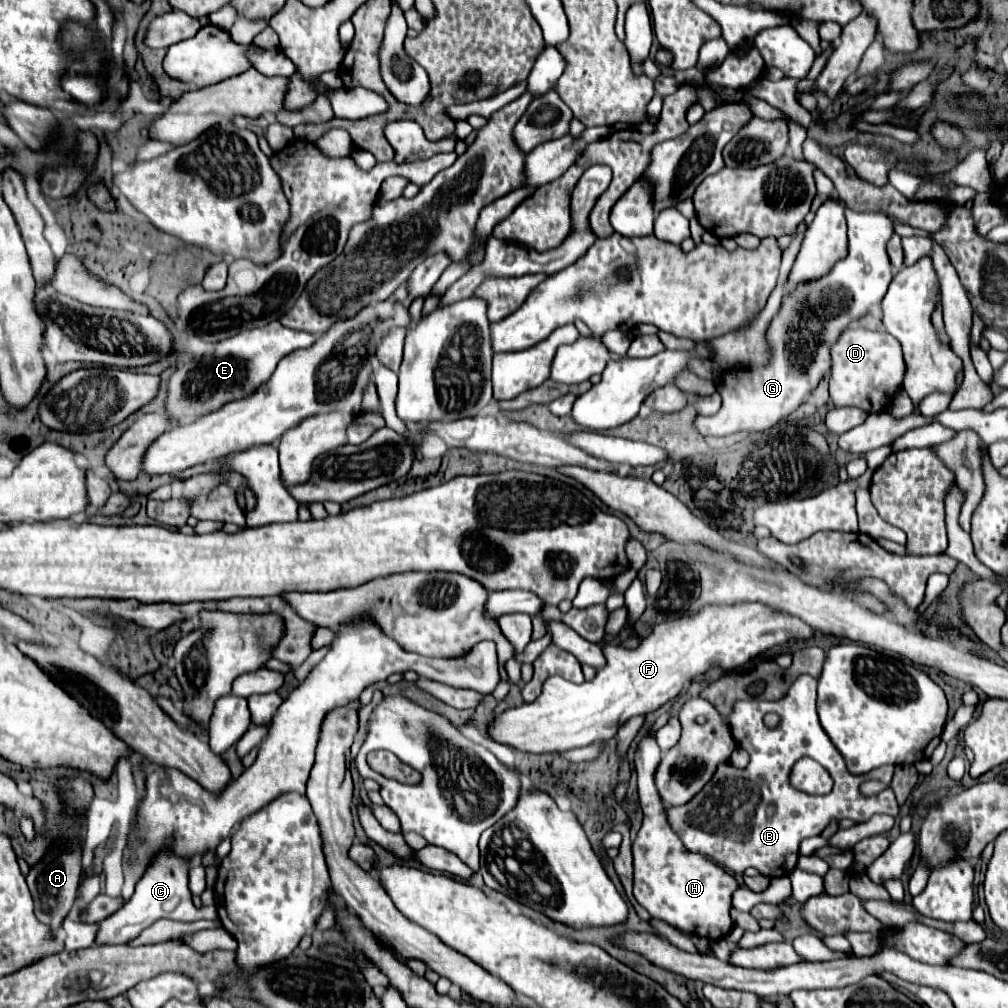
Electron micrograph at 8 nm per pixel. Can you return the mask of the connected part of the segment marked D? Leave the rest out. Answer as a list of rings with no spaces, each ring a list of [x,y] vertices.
[[[846,329],[832,345],[832,371],[830,371],[830,399],[836,407],[858,407],[870,415],[890,409],[894,397],[904,383],[904,357],[900,343],[882,331]]]

